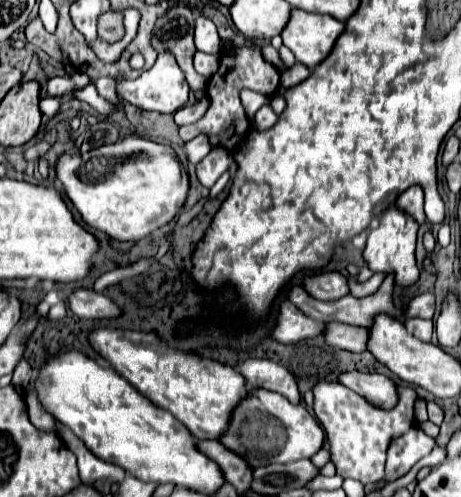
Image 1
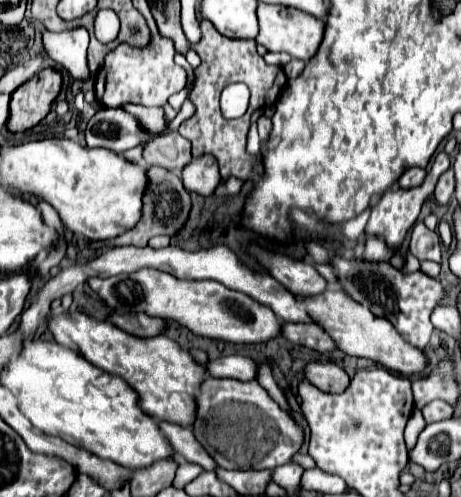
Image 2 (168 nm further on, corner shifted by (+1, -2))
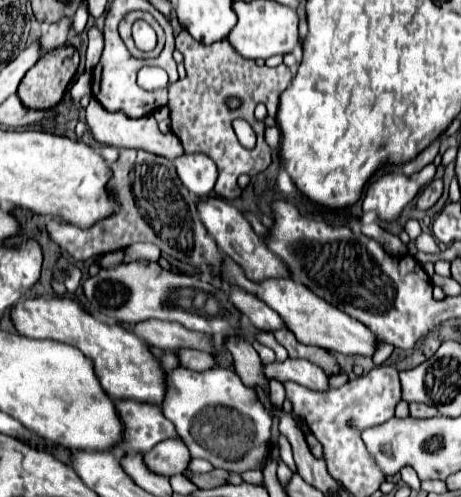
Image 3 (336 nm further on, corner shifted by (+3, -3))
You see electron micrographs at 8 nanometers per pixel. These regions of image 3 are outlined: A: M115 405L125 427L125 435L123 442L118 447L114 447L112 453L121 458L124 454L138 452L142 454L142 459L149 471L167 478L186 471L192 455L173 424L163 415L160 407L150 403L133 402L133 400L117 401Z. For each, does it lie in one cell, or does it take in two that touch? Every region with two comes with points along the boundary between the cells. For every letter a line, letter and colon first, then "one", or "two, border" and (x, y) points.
A: two, border (179, 439), (164, 439), (142, 454)

